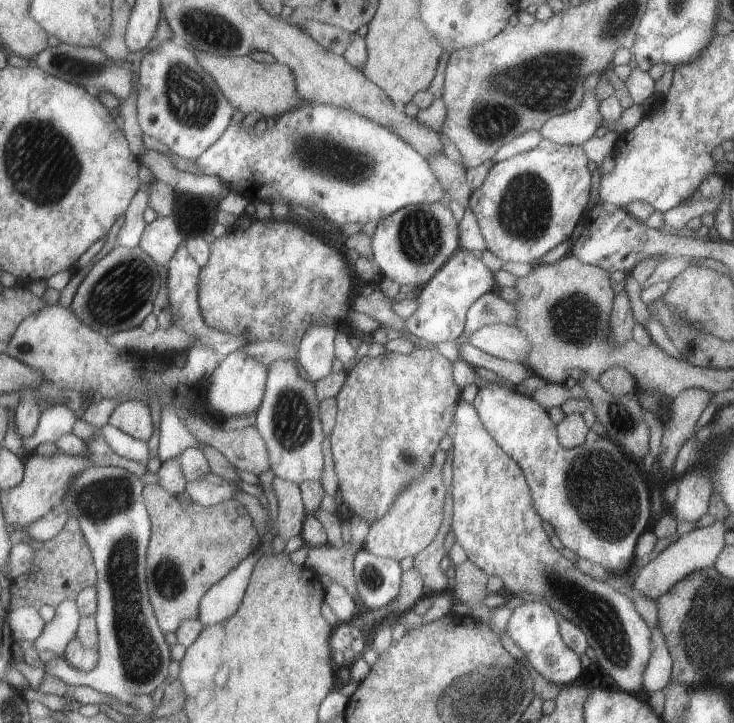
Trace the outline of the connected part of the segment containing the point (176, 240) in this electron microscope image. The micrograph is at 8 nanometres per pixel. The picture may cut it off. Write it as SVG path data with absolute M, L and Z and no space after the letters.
M174 216L158 217L145 226L139 247L156 262L158 266L167 266L174 252L184 242L183 236L176 228Z

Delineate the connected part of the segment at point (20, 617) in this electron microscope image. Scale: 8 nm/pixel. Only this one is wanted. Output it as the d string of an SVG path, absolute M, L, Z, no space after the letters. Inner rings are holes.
M34 607L13 608L9 612L9 622L13 638L16 641L31 640L34 642L46 625L40 612Z

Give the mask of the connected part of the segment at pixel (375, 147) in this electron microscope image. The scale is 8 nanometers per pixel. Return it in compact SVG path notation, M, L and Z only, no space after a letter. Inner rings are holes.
M310 103L288 110L275 119L274 128L267 128L262 134L255 129L246 130L242 124L232 121L222 136L196 160L202 174L219 177L225 185L244 194L251 202L300 204L319 212L320 218L330 220L339 228L346 222L379 223L408 205L445 202L444 188L427 158L418 154L408 142L369 118L326 104Z

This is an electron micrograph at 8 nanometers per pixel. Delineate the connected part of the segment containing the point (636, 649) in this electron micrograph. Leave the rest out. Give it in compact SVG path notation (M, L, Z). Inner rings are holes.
M461 399L453 416L454 432L450 436L453 442L453 522L452 531L460 546L478 568L488 576L498 576L511 595L530 592L540 596L560 616L574 622L584 632L590 648L594 648L598 664L610 674L621 690L634 694L644 688L644 670L653 652L651 628L638 614L630 595L621 594L605 581L598 582L584 572L580 572L566 552L552 546L549 535L542 526L542 518L532 504L532 495L522 469L515 460L498 446L498 443L480 420L476 407Z

